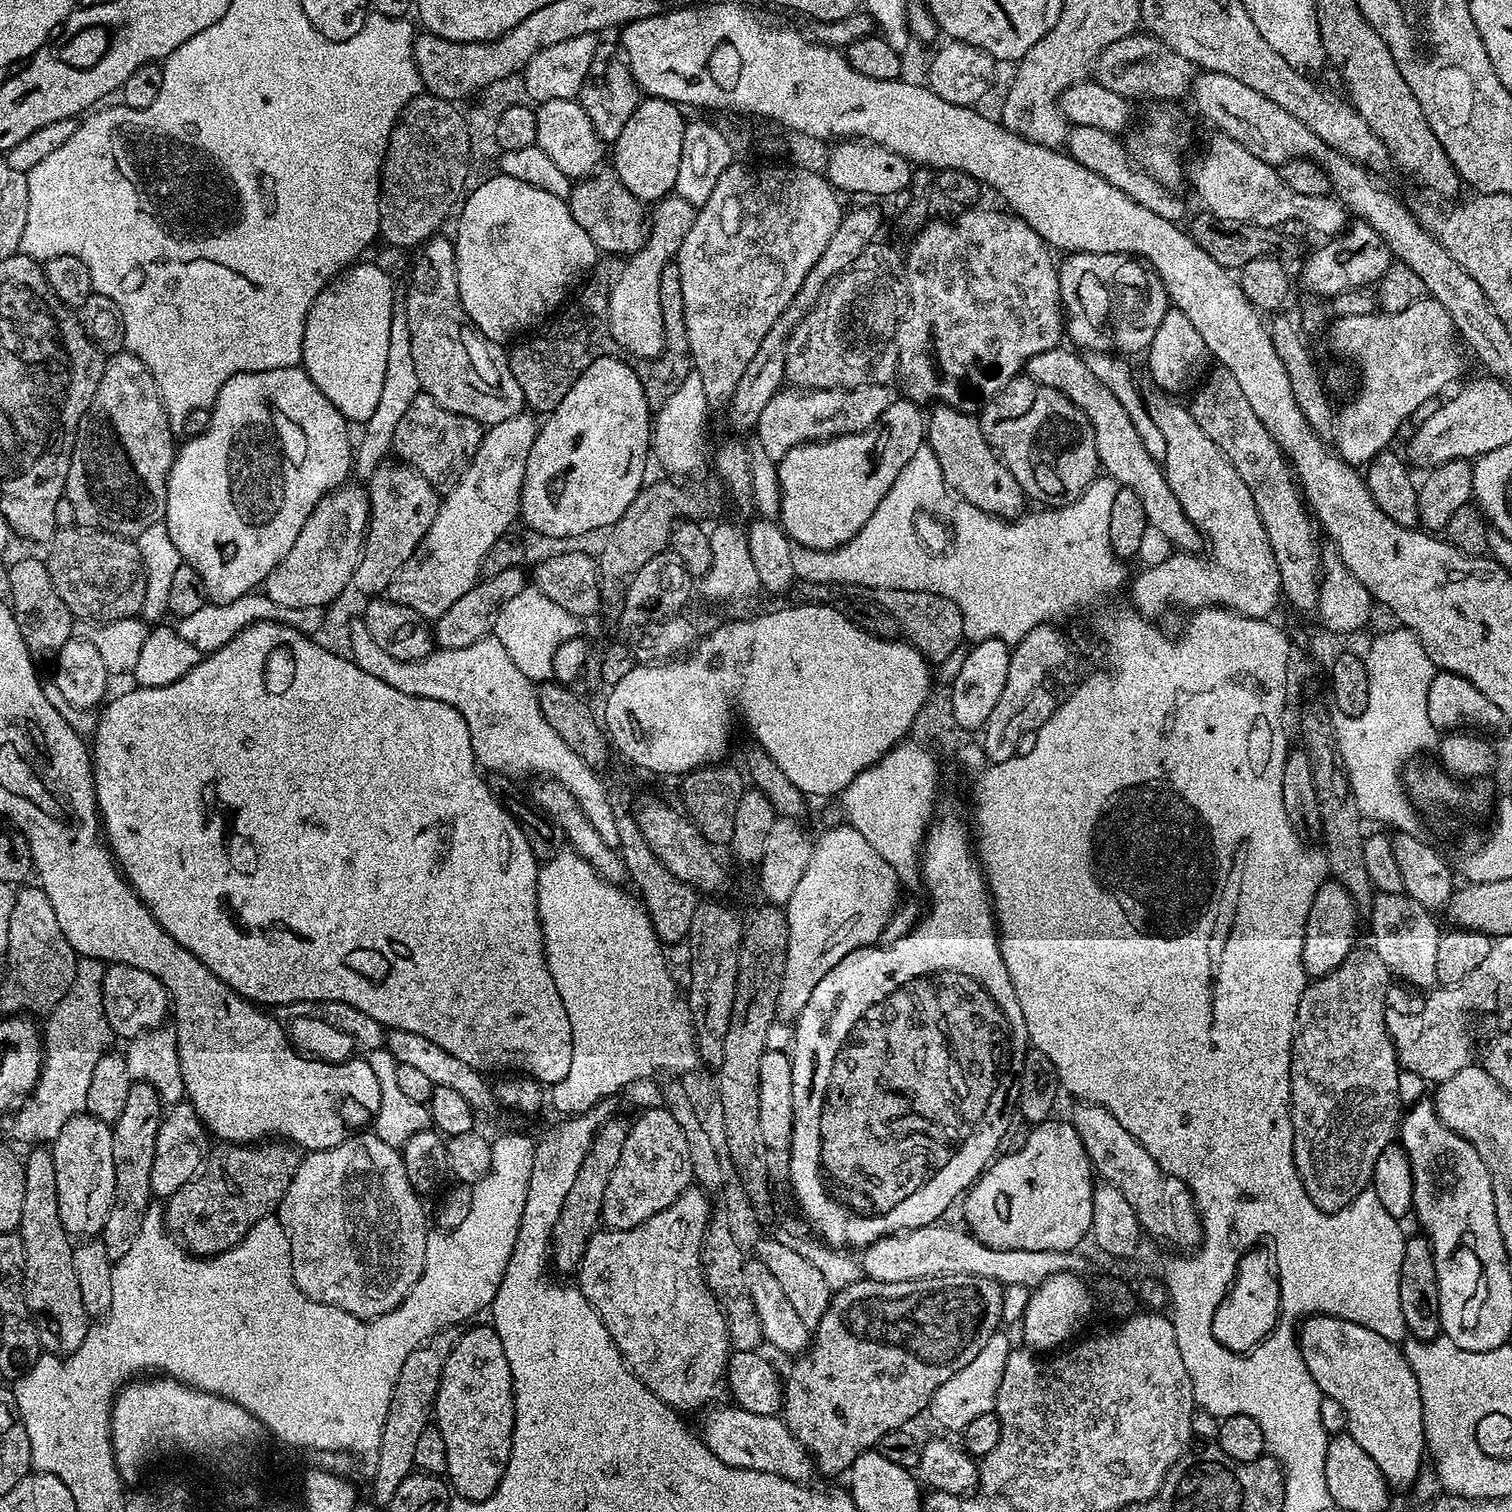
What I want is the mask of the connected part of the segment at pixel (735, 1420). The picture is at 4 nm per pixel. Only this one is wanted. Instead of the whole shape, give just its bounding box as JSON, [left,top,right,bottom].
[698,1403,814,1481]

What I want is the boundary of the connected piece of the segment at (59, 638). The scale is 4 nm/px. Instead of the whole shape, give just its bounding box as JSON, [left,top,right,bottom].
[8,556,74,657]

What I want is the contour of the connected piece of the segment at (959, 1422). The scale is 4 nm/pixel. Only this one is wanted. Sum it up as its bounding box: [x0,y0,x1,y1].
[936,1330,1010,1434]

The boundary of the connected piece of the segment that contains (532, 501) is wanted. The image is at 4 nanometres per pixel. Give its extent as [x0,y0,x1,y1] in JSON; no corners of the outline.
[518,354,654,539]

